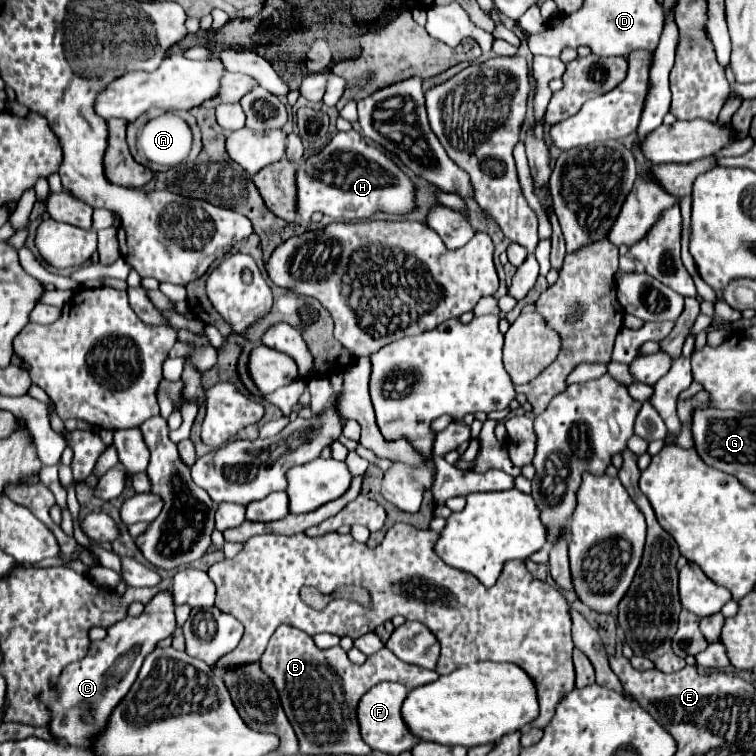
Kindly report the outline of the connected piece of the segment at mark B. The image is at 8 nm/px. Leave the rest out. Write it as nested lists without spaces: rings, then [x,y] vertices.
[[[280,625],[262,659],[262,671],[270,675],[274,689],[280,695],[282,709],[290,719],[290,725],[296,731],[300,741],[300,753],[304,755],[368,755],[372,749],[362,741],[356,721],[358,699],[376,683],[394,681],[402,683],[408,689],[426,685],[438,679],[436,671],[428,671],[416,665],[402,663],[390,649],[380,649],[370,655],[364,665],[354,665],[342,647],[320,649],[304,631]]]

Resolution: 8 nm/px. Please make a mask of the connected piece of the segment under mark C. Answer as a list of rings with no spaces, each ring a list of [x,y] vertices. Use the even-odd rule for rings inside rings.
[[[167,591],[158,593],[146,604],[140,617],[126,617],[116,622],[108,629],[106,639],[89,645],[90,651],[82,661],[71,662],[61,671],[56,691],[40,694],[42,703],[52,711],[50,731],[56,739],[64,739],[68,745],[86,747],[88,739],[104,729],[108,715],[132,687],[144,657],[154,651],[154,645],[160,639],[172,637],[178,631],[174,609],[174,597]]]

